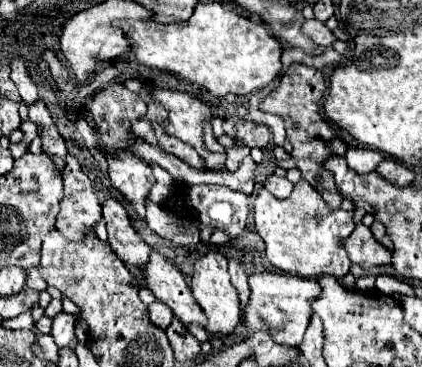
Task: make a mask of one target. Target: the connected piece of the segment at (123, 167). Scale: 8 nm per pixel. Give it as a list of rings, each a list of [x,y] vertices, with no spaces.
[[[117,157],[117,161],[109,161],[109,179],[113,187],[131,203],[137,219],[145,221],[145,197],[155,185],[151,167],[139,157]]]

